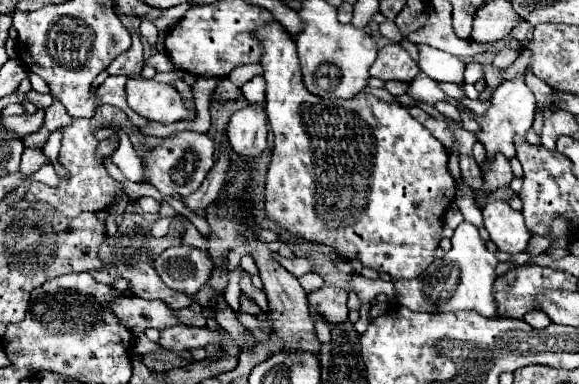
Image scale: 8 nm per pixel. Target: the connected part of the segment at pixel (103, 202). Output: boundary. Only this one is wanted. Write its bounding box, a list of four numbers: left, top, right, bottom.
[25,106,131,216]

